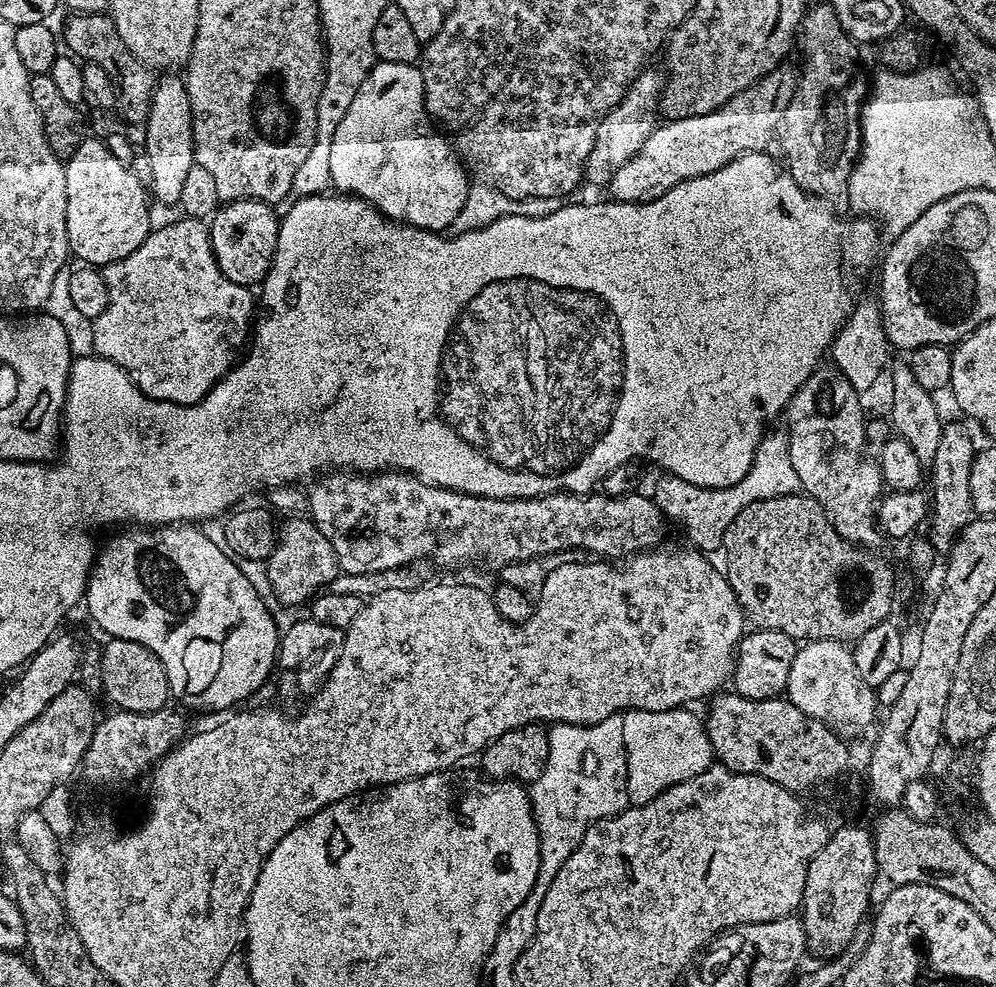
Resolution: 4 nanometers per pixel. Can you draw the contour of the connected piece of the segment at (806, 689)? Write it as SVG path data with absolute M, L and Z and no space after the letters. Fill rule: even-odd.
M832 639L805 641L796 651L794 663L790 666L790 678L785 688L786 698L803 713L827 724L833 731L849 734L864 729L878 711L875 687L864 681L858 674L851 649L843 642Z

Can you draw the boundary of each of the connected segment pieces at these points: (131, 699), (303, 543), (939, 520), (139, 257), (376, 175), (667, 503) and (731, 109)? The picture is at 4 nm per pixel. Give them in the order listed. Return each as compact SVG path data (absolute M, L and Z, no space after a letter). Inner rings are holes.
M109 639L101 654L103 695L108 695L121 712L159 712L169 703L168 679L162 662L146 646L129 640Z
M311 519L284 520L276 533L276 544L266 561L268 584L272 592L284 604L307 605L340 572L340 561L334 554L334 546L326 542L326 534L318 530Z
M945 423L941 430L941 441L938 442L938 450L935 451L934 462L930 469L932 496L930 492L930 519L926 524L926 529L928 528L926 539L937 553L947 553L956 537L960 535L960 531L967 526L969 520L973 519L970 476L977 460L967 430L960 424Z
M179 219L173 224L162 225L157 232L156 229L149 231L148 237L142 242L142 246L138 246L138 250L134 250L134 254L130 254L113 264L103 265L102 275L108 287L108 305L106 310L102 310L102 314L98 314L98 318L92 321L92 329L94 330L94 346L96 347L95 355L100 356L103 360L114 362L122 370L126 370L128 376L143 390L148 399L165 400L171 404L196 404L228 373L229 368L237 363L236 351L240 347L242 347L241 349L245 347L250 336L250 325L254 320L254 315L252 316L254 296L253 293L252 296L248 293L251 291L245 285L230 282L230 278L226 278L226 274L222 274L212 249L212 232L210 228L207 228L209 225L202 220Z
M385 60L373 63L342 122L338 122L338 130L334 130L334 142L330 142L330 178L337 193L356 196L374 205L398 224L424 228L427 232L443 233L451 229L466 203L470 176L453 145L437 131L428 115L424 106L424 79L416 64Z
M769 431L761 435L760 444L752 454L750 470L744 472L744 477L737 480L734 486L725 488L703 488L694 486L689 480L668 474L656 484L654 499L660 508L665 521L681 524L688 531L693 545L705 554L719 553L724 542L724 532L750 506L750 502L762 502L766 498L797 495L800 488L798 474L794 474L794 462L790 462L788 449L788 433ZM769 435L769 436L768 436Z
M779 71L769 72L755 84L742 90L734 98L727 100L721 108L715 108L710 114L698 114L681 120L670 120L653 128L644 145L612 176L611 195L618 200L638 204L642 200L653 200L679 184L687 184L690 178L710 176L714 170L726 168L731 160L738 160L748 152L759 152L767 149L768 139L776 136L776 125L780 123L782 101L789 95L790 80L780 76Z

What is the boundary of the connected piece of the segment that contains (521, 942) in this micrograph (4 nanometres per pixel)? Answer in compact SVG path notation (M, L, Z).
M617 714L597 724L553 724L548 728L548 757L542 774L530 784L532 817L540 832L538 878L530 886L530 894L502 922L498 938L484 960L484 968L494 964L518 962L526 946L534 938L538 910L542 898L554 882L554 874L562 870L564 860L574 854L582 842L584 831L597 820L615 816L629 807L628 755L622 738L623 715Z

